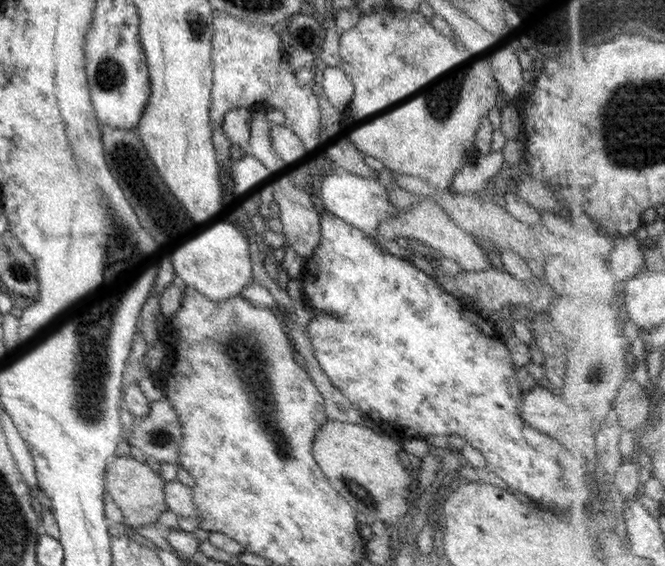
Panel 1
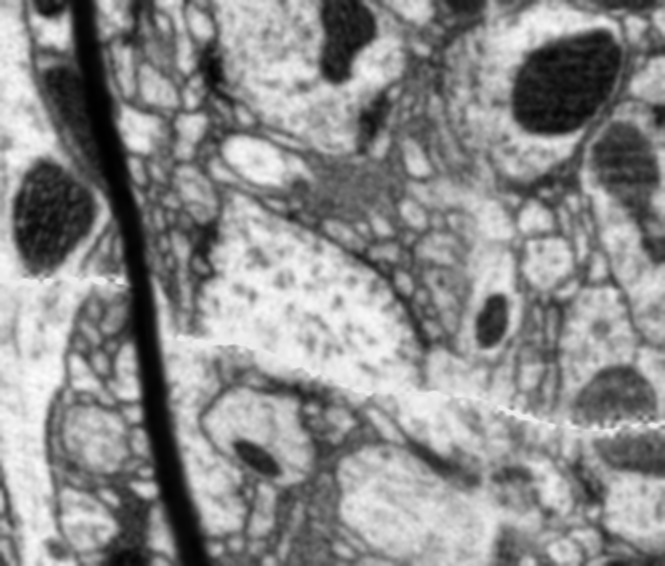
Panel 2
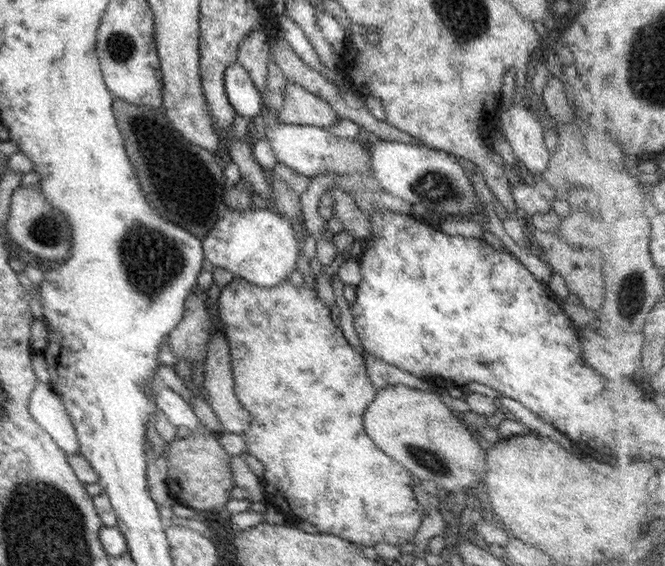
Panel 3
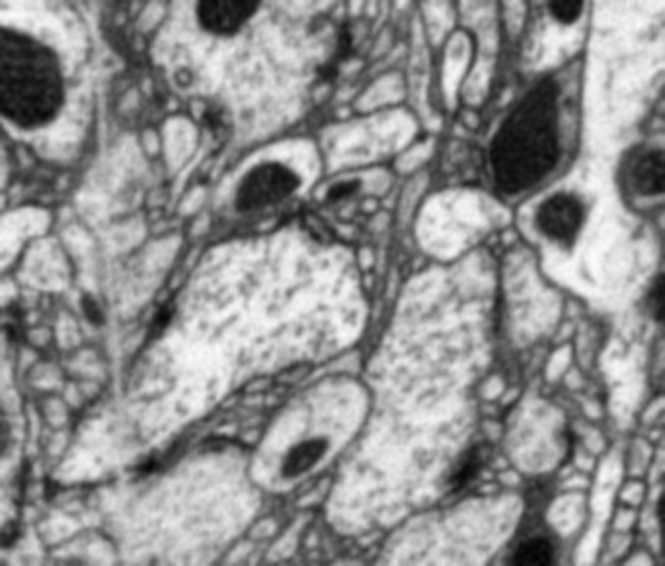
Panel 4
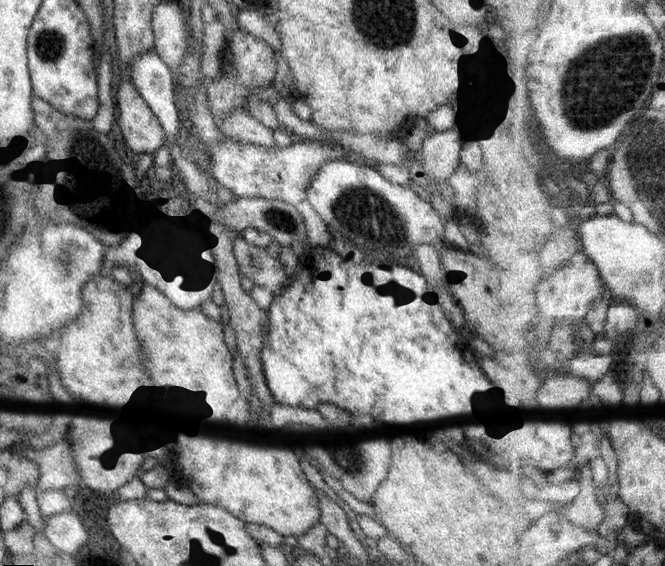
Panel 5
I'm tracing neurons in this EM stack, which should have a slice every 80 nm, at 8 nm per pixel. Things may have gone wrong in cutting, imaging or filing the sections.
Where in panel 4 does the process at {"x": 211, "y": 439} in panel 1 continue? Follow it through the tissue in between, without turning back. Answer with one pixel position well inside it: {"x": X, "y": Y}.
{"x": 416, "y": 449}

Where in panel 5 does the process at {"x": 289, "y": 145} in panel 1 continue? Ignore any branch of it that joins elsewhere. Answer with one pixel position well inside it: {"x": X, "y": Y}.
{"x": 238, "y": 126}

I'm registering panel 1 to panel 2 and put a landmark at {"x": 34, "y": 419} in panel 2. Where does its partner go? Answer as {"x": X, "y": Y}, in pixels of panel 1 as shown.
{"x": 88, "y": 472}

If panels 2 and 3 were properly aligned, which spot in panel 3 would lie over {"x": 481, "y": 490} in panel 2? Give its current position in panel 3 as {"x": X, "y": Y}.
{"x": 619, "y": 468}

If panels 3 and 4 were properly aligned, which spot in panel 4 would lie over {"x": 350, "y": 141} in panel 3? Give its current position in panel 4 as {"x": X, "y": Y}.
{"x": 352, "y": 125}

